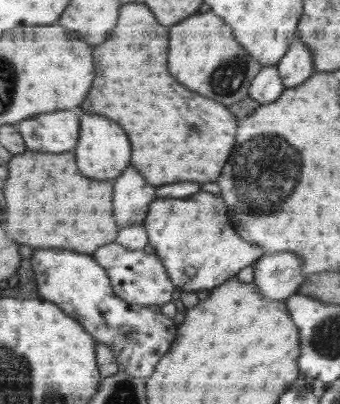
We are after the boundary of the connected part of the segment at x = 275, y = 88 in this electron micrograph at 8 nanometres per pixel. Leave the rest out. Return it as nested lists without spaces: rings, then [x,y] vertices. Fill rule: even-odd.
[[[276,65],[263,67],[252,80],[248,92],[248,97],[266,105],[272,100],[277,100],[284,92],[284,84],[280,79],[280,73]]]

